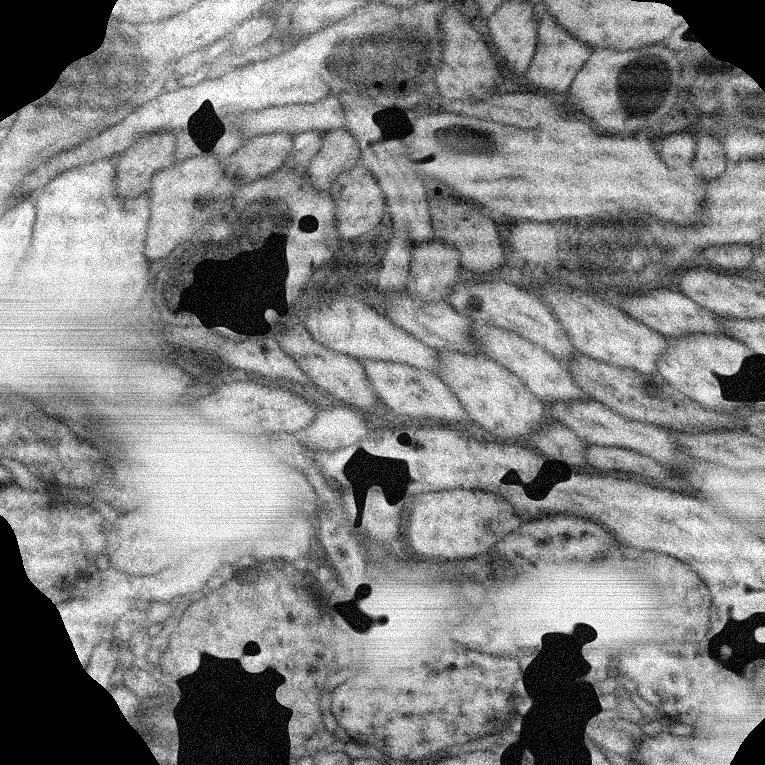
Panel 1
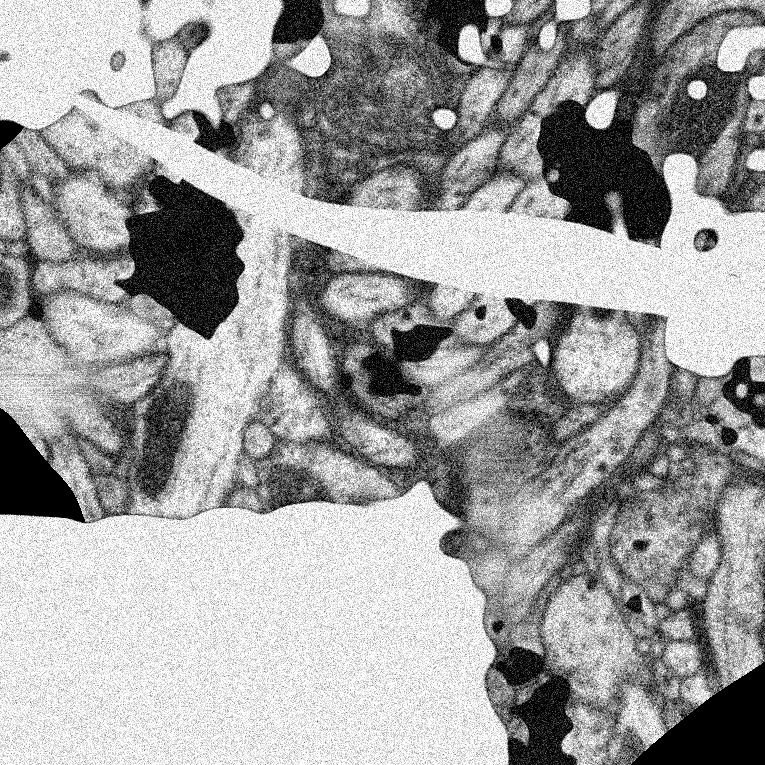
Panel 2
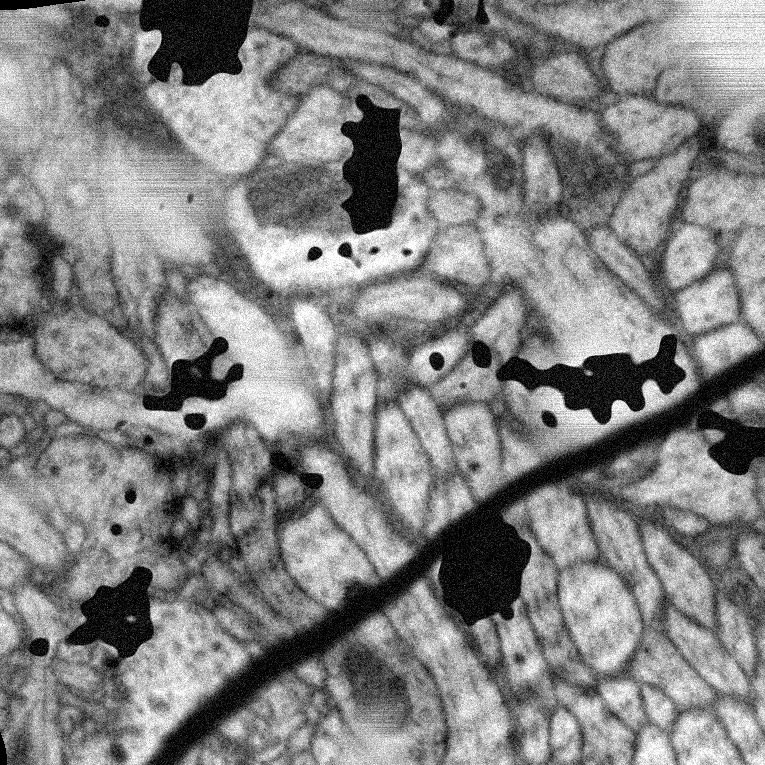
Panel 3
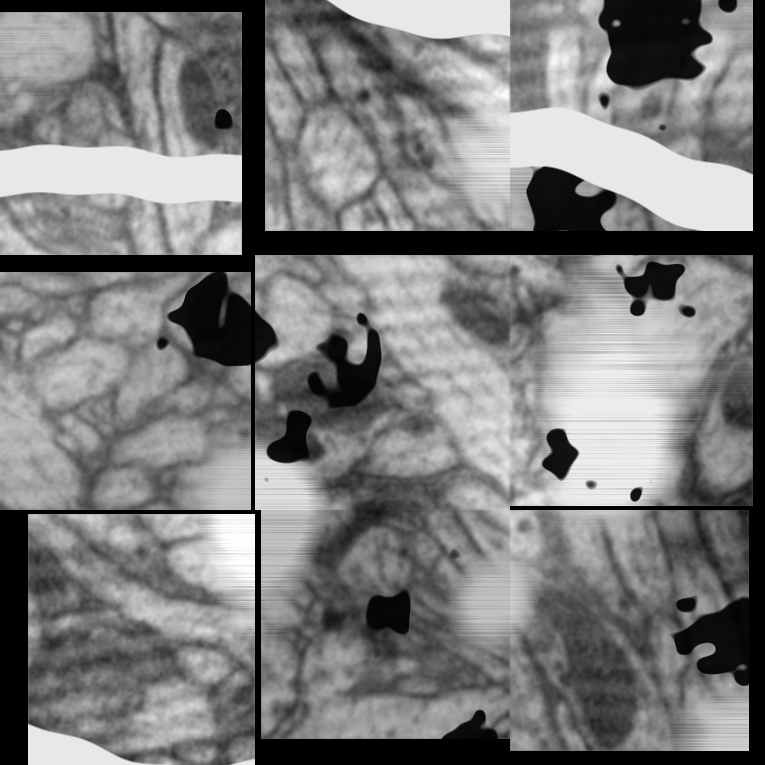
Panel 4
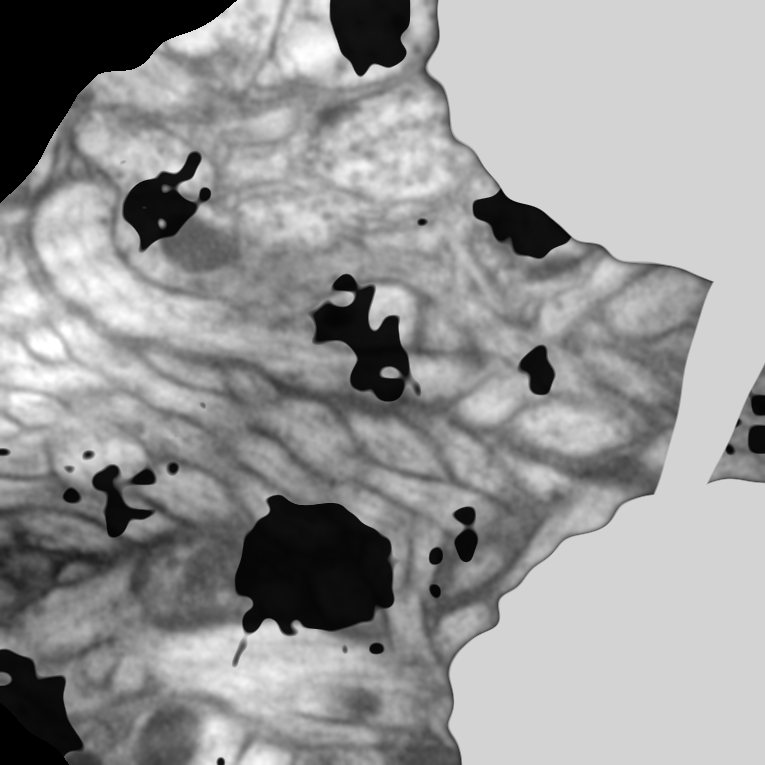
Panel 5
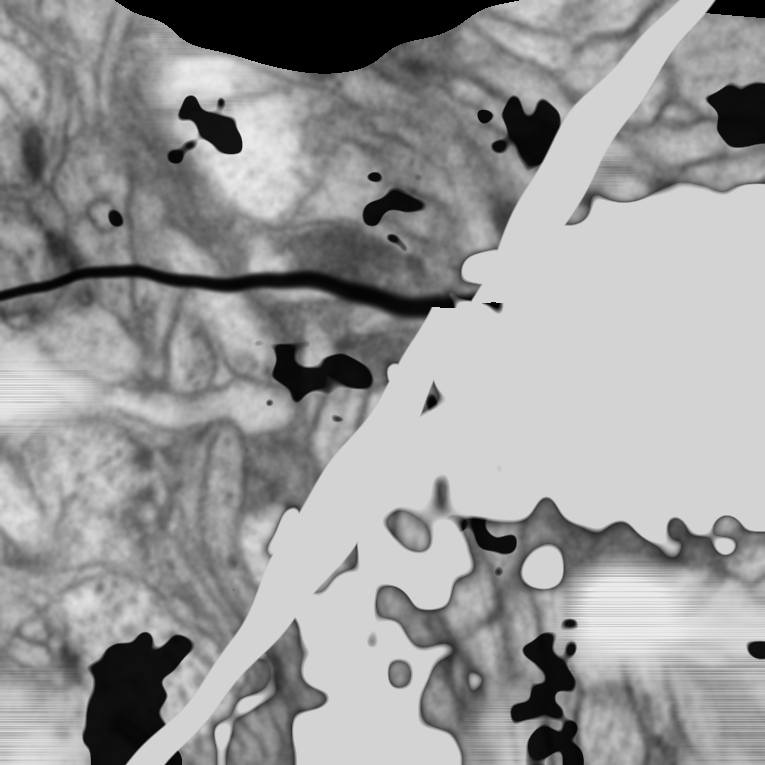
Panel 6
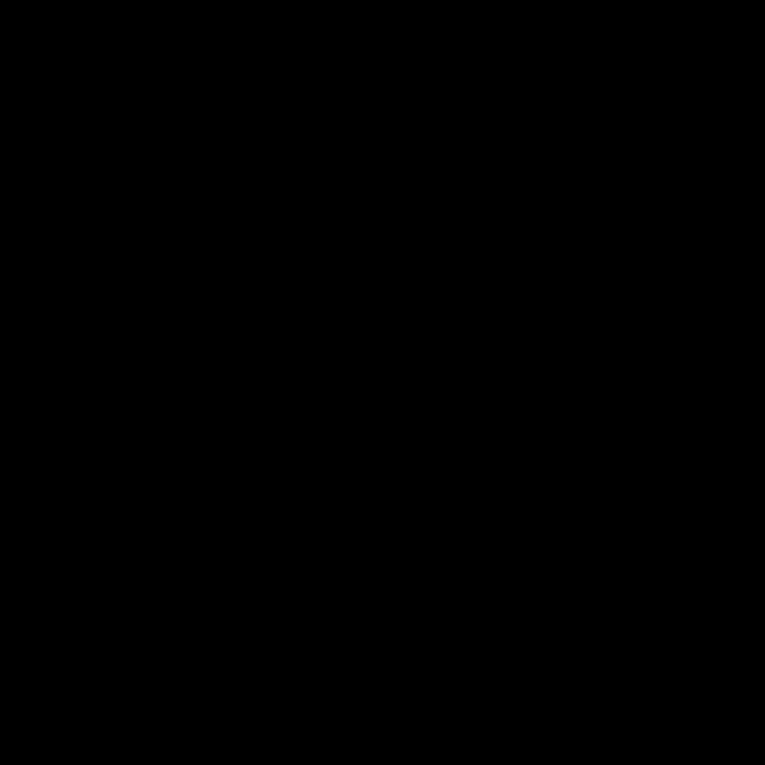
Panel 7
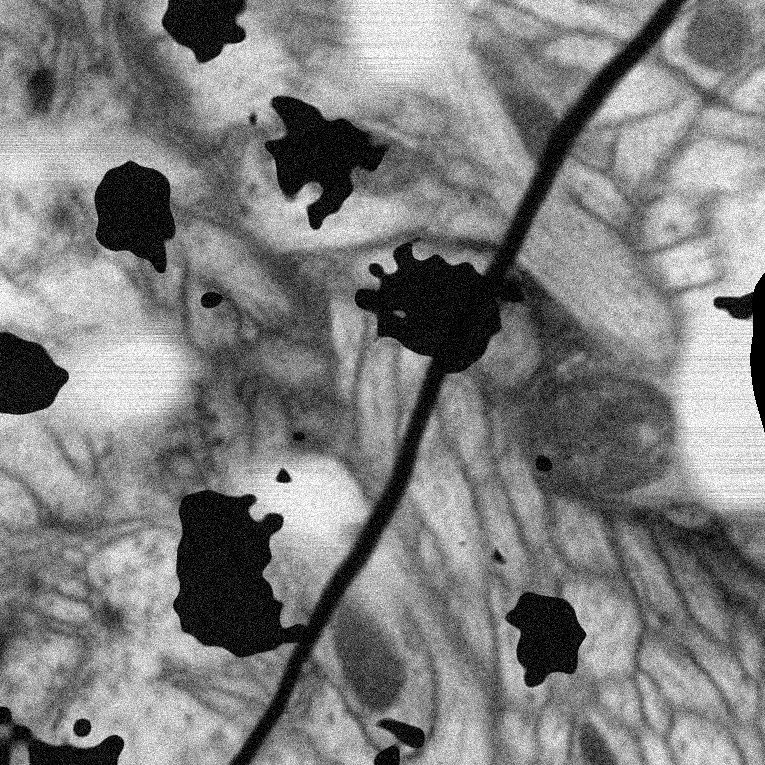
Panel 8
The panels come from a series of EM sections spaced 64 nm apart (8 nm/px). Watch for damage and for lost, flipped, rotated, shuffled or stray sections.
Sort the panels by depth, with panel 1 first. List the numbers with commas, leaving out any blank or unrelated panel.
1, 5, 3, 6, 8, 2, 4

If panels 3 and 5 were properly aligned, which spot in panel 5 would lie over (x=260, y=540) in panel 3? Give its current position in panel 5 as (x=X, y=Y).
(x=436, y=284)

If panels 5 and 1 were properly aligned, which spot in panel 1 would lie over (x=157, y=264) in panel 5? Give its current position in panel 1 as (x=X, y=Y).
(x=666, y=575)

